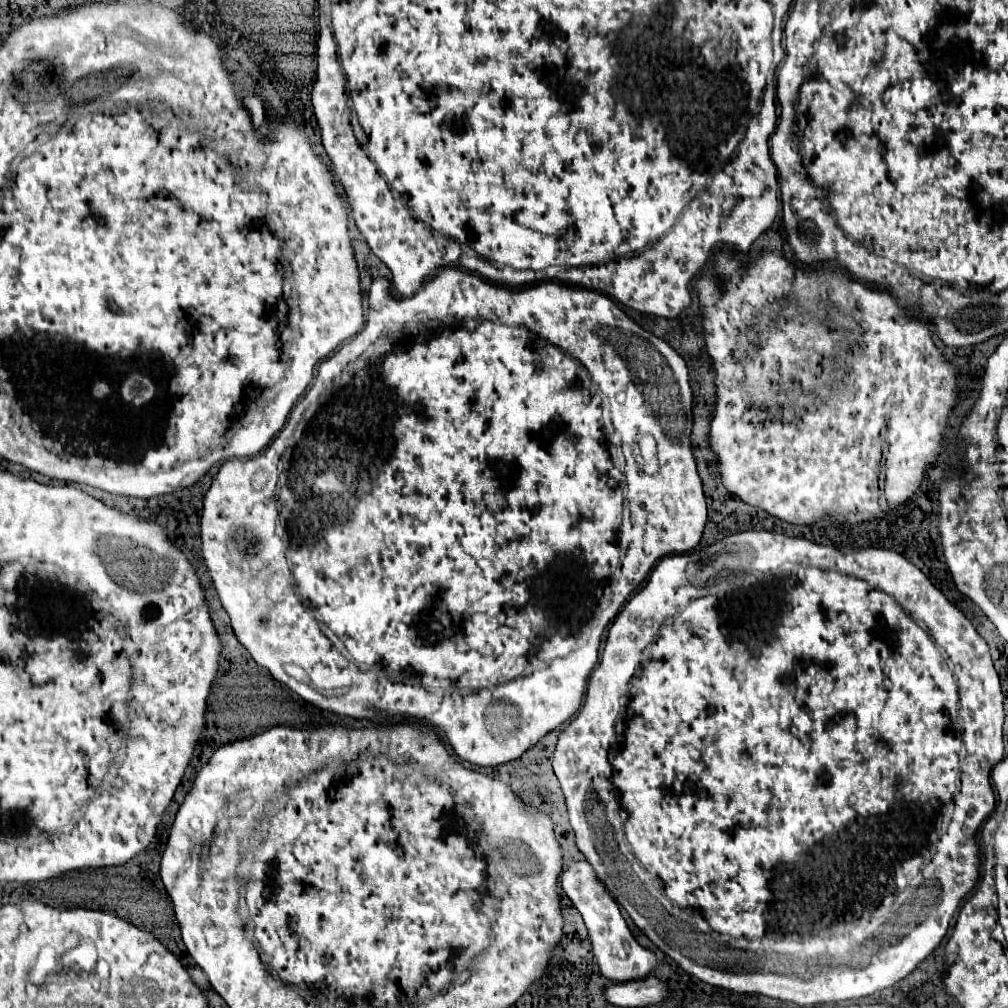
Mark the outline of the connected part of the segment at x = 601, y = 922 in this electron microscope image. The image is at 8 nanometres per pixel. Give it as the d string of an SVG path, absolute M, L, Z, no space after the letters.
M587 862L576 863L569 870L562 872L560 884L565 894L573 902L572 904L580 912L585 926L589 930L593 954L595 954L595 960L605 978L609 978L613 982L631 982L631 980L641 980L655 970L655 966L657 966L655 954L637 944L637 940L633 938L633 934L629 932L629 928L621 916L617 902L609 898L611 894L597 879L591 865Z

